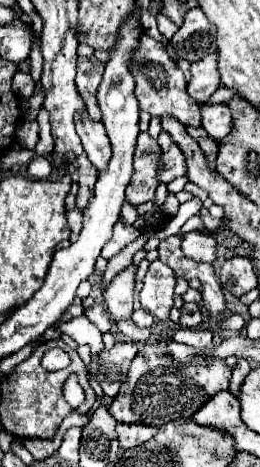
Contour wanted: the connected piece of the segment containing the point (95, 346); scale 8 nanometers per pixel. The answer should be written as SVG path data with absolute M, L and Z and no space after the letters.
M84 315L80 317L72 317L70 321L60 321L58 323L58 329L60 333L66 333L70 335L78 345L86 343L86 345L92 345L92 357L96 353L100 353L104 349L104 343L102 343L102 333L98 331L98 327L94 323L90 323Z

